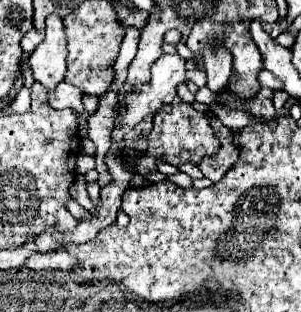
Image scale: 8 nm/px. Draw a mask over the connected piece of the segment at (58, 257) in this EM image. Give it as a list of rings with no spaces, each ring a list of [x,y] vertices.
[[[51,250],[51,252],[33,252],[25,266],[31,270],[71,270],[73,268],[73,256],[65,250]]]

